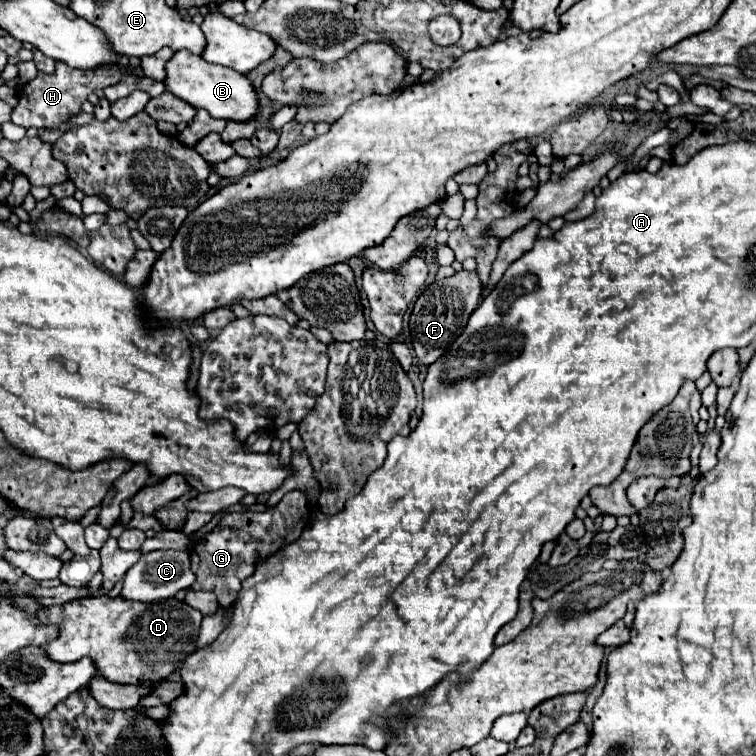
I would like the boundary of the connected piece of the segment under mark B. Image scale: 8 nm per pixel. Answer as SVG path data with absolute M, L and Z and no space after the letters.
M179 50L167 62L167 78L165 86L169 92L189 102L193 108L205 108L213 118L233 120L233 122L249 122L259 114L259 96L249 82L249 78L233 68L217 66L205 62L201 56L191 54L189 50Z

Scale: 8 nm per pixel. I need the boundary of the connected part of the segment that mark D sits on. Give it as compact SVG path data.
M79 598L61 606L39 610L43 624L57 624L59 636L41 646L47 658L55 662L77 662L83 656L91 658L97 674L117 684L141 684L145 680L169 678L189 654L195 650L201 614L177 602L175 598L155 604L125 602L123 598Z

